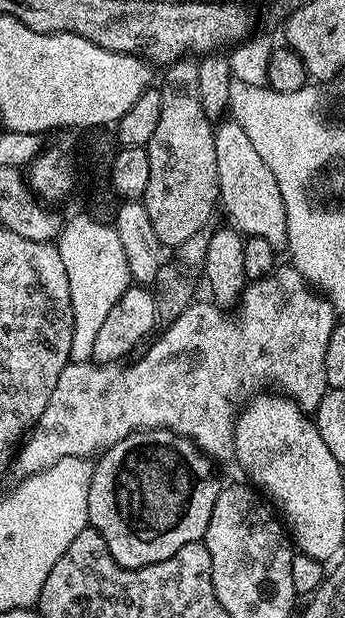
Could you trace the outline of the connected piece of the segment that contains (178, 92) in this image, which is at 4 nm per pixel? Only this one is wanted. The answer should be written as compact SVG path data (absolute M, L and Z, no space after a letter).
M187 56L165 67L160 83L162 100L160 102L160 121L152 140L148 140L148 188L144 201L148 208L148 217L156 236L160 236L162 245L167 248L181 248L188 240L199 237L202 229L210 222L214 206L219 205L218 180L216 166L215 123L204 112L200 104L200 68L199 59Z

